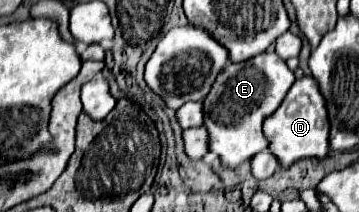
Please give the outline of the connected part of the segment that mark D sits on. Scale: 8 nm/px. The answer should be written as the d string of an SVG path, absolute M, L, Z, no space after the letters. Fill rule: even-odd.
M305 76L295 80L287 98L273 116L263 122L263 132L269 138L269 150L275 152L281 166L291 166L301 158L327 158L329 156L329 116L325 98L319 92L315 78Z

